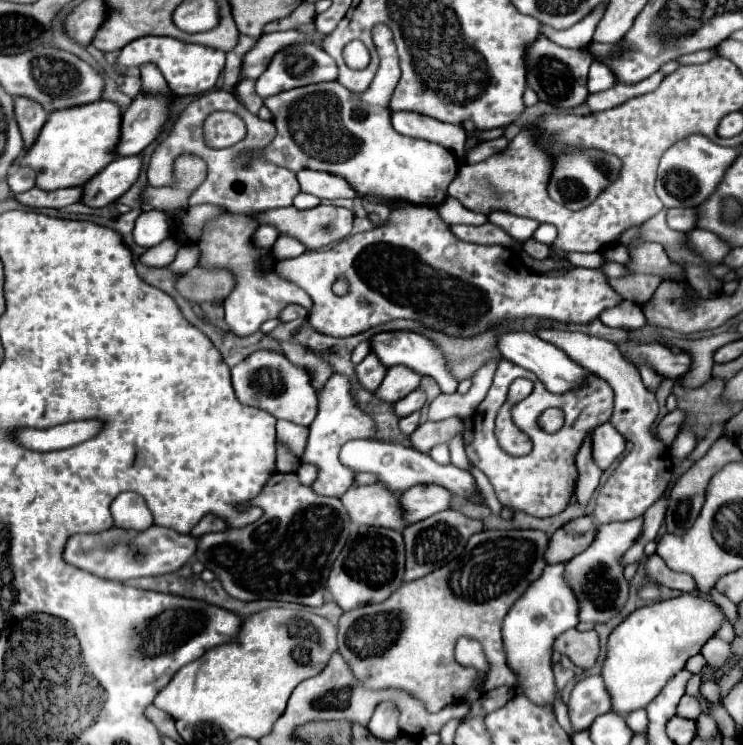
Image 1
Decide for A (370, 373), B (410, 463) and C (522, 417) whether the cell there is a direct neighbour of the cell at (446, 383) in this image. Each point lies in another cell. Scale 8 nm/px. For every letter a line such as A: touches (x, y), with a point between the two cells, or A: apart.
A: touches (379, 360)
B: apart
C: apart

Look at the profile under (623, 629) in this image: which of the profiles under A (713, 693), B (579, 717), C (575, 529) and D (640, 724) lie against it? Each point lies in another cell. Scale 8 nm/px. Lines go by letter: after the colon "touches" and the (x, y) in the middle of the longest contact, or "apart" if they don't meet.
A: apart
B: touches (606, 690)
C: apart
D: touches (634, 710)

